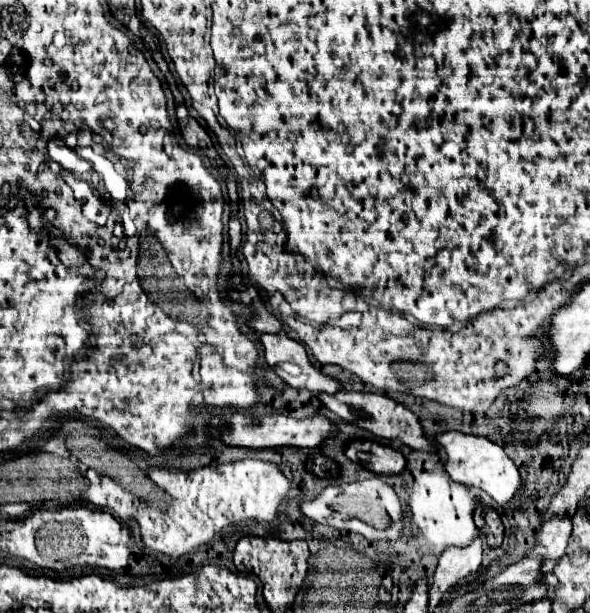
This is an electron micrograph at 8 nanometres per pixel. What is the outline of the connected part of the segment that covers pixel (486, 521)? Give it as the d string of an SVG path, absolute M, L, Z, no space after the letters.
M479 505L475 509L475 525L483 531L489 547L499 547L503 541L503 523L499 513L489 505Z

